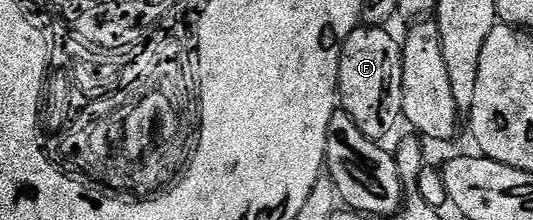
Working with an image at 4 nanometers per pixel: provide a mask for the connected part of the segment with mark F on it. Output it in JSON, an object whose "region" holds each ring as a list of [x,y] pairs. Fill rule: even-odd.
{"region":[[[359,26],[349,35],[341,51],[337,83],[340,107],[367,138],[378,142],[403,120],[402,45],[389,30],[385,26]]]}

